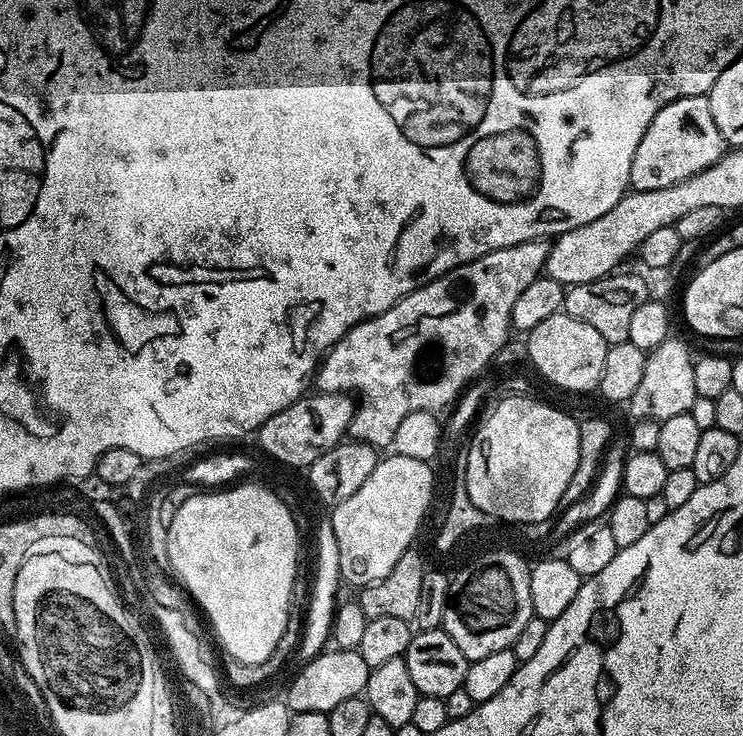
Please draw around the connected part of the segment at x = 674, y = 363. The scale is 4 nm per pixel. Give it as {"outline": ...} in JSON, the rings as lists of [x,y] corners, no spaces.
{"outline":[[[669,338],[663,340],[657,348],[646,355],[646,370],[638,381],[638,390],[626,402],[626,408],[632,411],[631,419],[665,420],[675,418],[677,414],[691,412],[696,401],[694,390],[694,352],[691,352],[680,340]]]}

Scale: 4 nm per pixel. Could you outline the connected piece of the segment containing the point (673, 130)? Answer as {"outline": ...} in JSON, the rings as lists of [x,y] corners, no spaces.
{"outline":[[[707,95],[683,96],[658,110],[654,114],[654,122],[646,126],[646,134],[638,142],[638,150],[634,150],[634,162],[630,162],[629,185],[635,191],[662,190],[664,186],[674,186],[674,182],[682,182],[718,162],[724,156],[726,145],[722,134],[718,134],[718,126],[714,126],[714,114],[710,114],[710,102]]]}

